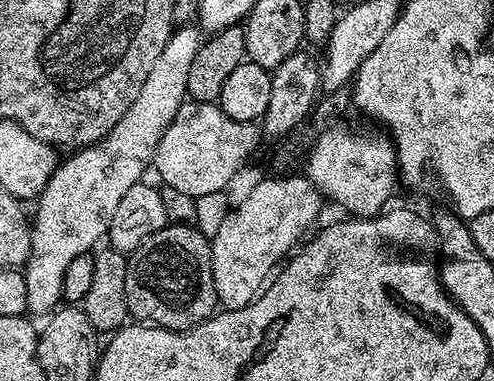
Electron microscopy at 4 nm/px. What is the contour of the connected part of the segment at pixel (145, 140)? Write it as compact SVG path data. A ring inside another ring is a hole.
M179 26L171 35L168 45L164 45L164 53L156 57L156 65L152 65L144 85L140 85L140 93L136 93L136 101L130 106L128 113L124 113L124 117L120 117L120 121L116 121L114 128L98 143L75 150L71 159L63 158L59 162L48 185L37 196L38 212L32 215L31 253L24 266L28 285L27 312L35 311L38 315L43 314L42 316L53 312L63 302L62 286L69 263L75 257L93 252L99 246L97 243L107 238L112 217L116 217L116 208L124 198L124 193L128 193L132 185L143 182L145 175L142 174L151 170L160 137L164 137L164 131L168 129L168 125L172 125L180 105L187 102L188 73L192 70L192 61L196 61L196 53L203 42L203 32L197 26Z

